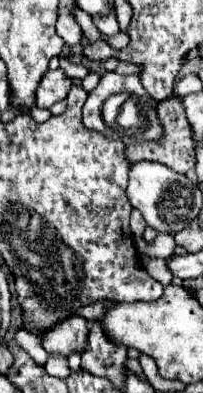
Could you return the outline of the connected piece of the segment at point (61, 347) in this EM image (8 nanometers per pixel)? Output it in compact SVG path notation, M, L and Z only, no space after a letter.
M71 315L71 319L63 319L63 323L57 323L51 331L43 331L39 341L49 355L69 357L71 353L83 353L87 349L87 335L87 321Z

